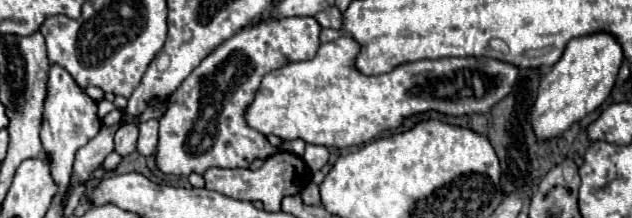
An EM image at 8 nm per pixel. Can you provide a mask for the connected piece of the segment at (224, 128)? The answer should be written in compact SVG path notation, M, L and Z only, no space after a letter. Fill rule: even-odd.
M289 16L289 18L261 18L237 34L233 34L223 46L215 48L189 76L175 94L171 94L169 110L161 118L159 144L157 144L157 166L165 174L189 176L191 172L203 174L205 170L217 168L247 168L255 158L269 158L279 152L277 146L269 144L267 136L249 128L245 112L251 106L255 92L265 74L299 60L311 60L319 48L321 24L313 16Z

